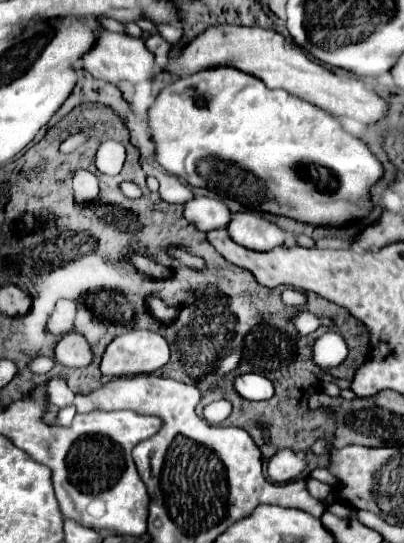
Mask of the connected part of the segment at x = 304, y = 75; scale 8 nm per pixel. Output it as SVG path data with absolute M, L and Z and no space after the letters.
M220 25L210 27L202 35L198 35L178 59L168 59L162 69L176 73L176 75L190 75L206 67L216 65L232 65L240 71L252 73L258 79L264 81L268 89L286 89L288 93L336 115L336 117L350 117L362 125L376 123L386 117L388 103L374 91L368 89L360 79L354 77L342 77L328 69L324 69L320 63L308 59L302 47L298 45L286 45L284 37L270 29L260 27L238 27L238 25Z

